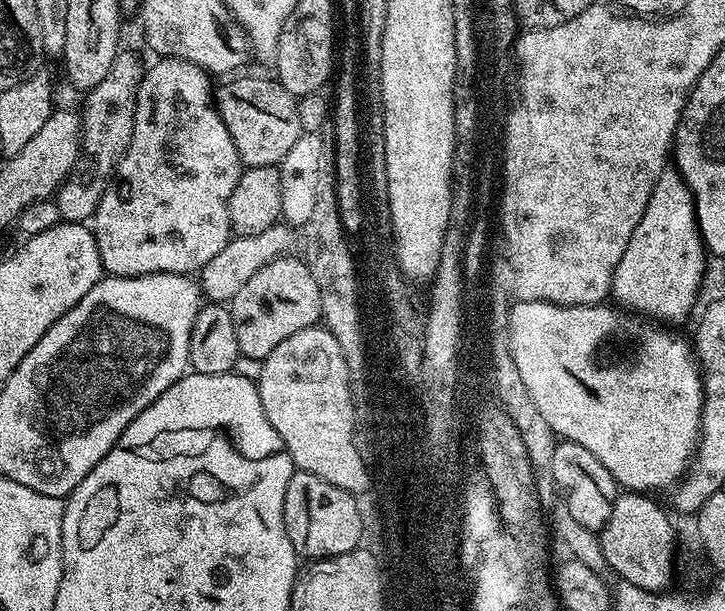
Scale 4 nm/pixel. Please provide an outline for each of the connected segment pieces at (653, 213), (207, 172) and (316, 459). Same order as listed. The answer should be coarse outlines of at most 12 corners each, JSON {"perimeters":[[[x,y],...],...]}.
{"perimeters":[[[665,167],[611,299],[676,326],[706,249],[692,191]],[[149,63],[109,276],[195,273],[233,239],[242,163],[209,73]],[[323,326],[264,359],[262,410],[299,471],[370,488],[348,367]]]}

